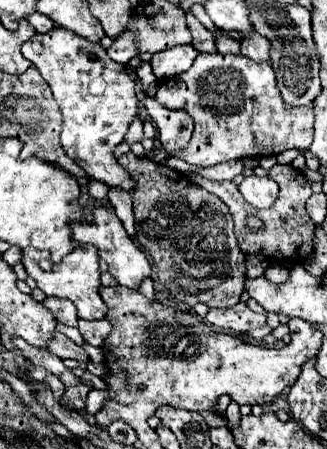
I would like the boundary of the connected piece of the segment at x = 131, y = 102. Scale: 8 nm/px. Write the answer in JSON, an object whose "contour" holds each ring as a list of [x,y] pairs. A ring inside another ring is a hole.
{"contour":[[[54,28],[48,34],[36,34],[22,46],[22,54],[40,70],[48,82],[54,100],[62,112],[60,144],[66,154],[92,178],[108,186],[134,192],[134,180],[114,158],[116,146],[124,140],[130,122],[138,114],[138,98],[134,80],[126,72],[124,64],[110,60],[100,44],[82,40],[82,36]]]}

